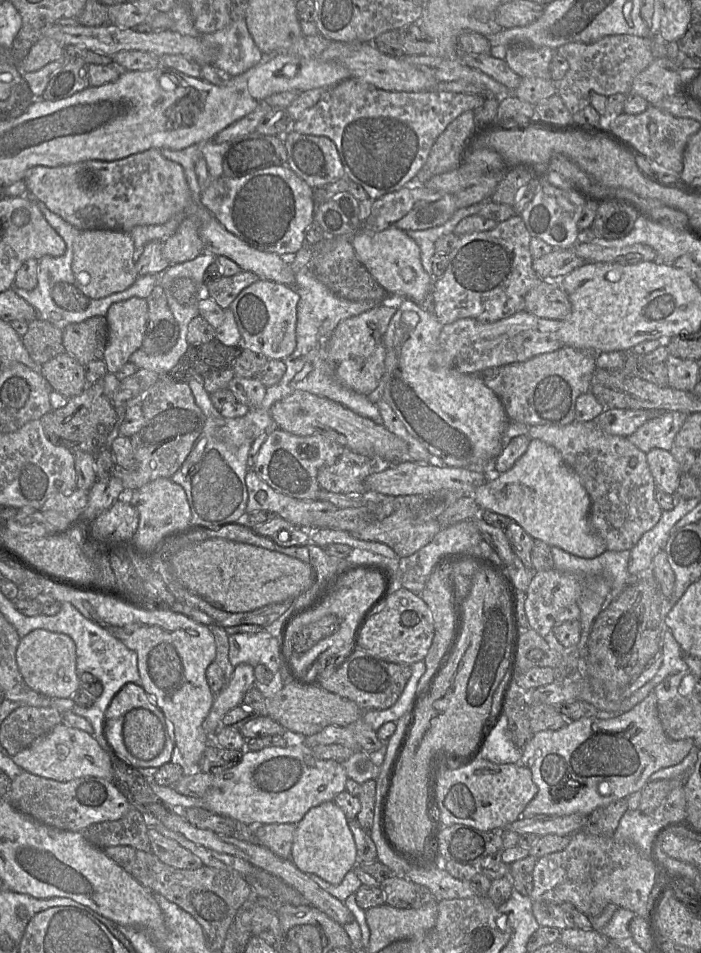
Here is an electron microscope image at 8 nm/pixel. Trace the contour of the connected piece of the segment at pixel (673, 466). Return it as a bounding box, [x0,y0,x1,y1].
[646,448,681,495]

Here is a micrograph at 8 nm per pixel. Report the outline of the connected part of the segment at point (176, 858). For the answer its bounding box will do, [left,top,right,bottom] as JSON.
[148,827,204,870]

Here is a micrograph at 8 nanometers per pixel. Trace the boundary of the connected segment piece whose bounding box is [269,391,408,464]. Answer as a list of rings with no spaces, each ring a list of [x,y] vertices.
[[[295,391],[270,407],[270,416],[276,427],[296,436],[323,435],[346,449],[374,458],[382,464],[408,460],[407,443],[391,433],[383,424],[377,424],[327,398],[306,391]]]

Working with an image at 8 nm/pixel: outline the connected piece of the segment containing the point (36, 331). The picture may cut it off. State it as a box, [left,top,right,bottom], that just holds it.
[22,319,65,366]

